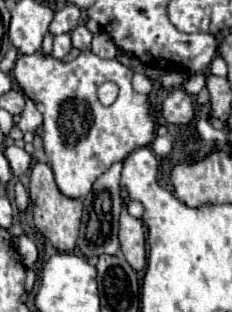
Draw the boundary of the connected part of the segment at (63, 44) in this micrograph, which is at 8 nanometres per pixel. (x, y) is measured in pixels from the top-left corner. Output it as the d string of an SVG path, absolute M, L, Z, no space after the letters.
M56 35L54 37L54 49L52 49L52 57L54 59L62 59L64 55L68 55L72 51L72 43L70 43L70 35Z

